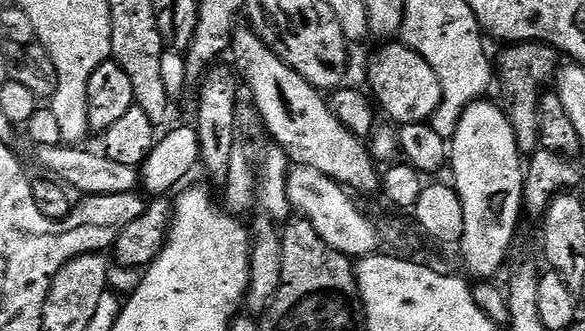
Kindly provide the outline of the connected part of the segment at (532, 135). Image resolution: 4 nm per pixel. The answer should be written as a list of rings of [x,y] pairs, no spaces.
[[[519,42],[504,48],[507,49],[500,54],[499,60],[497,56],[497,80],[503,83],[504,90],[512,96],[509,117],[520,153],[534,154],[540,151],[539,97],[550,85],[547,83],[556,79],[561,67],[561,56],[556,49],[538,42]]]

